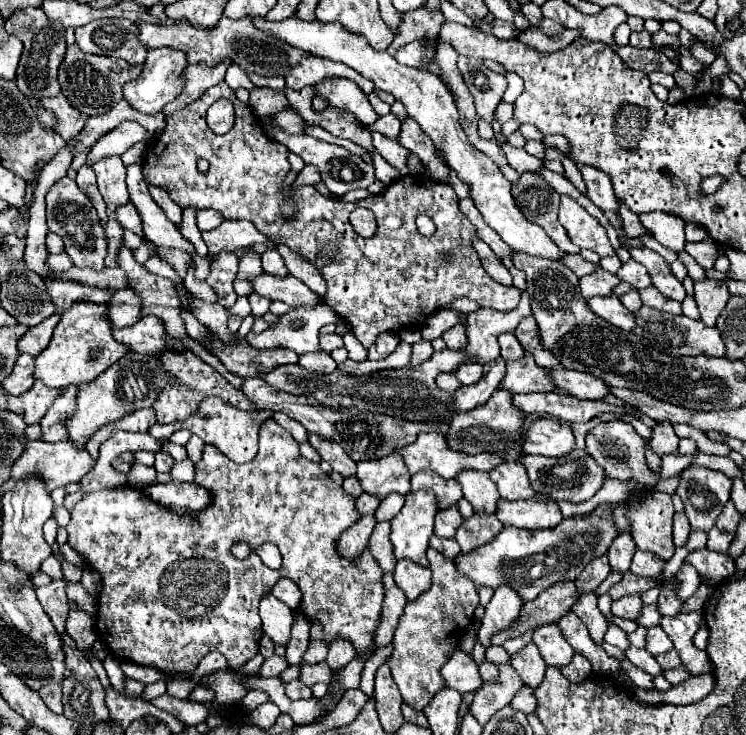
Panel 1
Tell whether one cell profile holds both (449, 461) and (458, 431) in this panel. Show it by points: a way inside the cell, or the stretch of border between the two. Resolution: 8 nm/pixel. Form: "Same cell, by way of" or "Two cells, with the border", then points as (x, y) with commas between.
Two cells, with the border (444, 433), (447, 439), (448, 447), (451, 450), (454, 450), (455, 452), (462, 452), (463, 454), (470, 455), (482, 454), (485, 452), (495, 453)

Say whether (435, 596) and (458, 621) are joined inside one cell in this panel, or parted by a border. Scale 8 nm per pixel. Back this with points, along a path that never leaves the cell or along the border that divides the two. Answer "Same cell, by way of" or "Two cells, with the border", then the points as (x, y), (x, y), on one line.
Same cell, by way of (448, 604)

